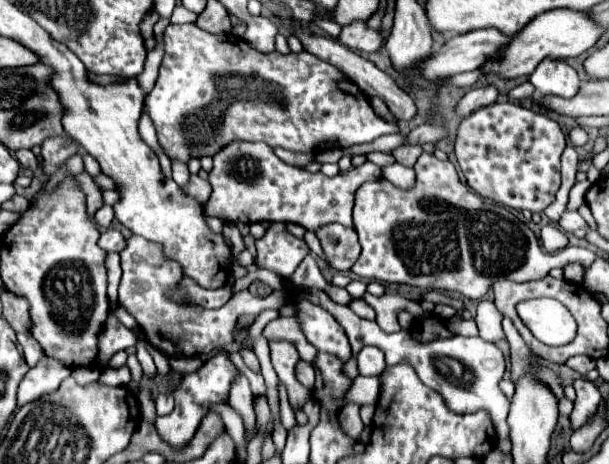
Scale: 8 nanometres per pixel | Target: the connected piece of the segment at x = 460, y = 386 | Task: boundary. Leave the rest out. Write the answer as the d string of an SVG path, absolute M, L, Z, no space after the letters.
M303 289L301 297L307 297L309 301L315 301L317 305L323 305L343 325L343 329L349 337L351 349L359 351L359 349L363 349L363 345L375 345L385 353L387 365L397 365L399 361L409 361L415 367L419 379L427 387L437 391L451 411L455 411L455 413L475 413L475 411L483 409L483 411L489 413L499 441L509 439L509 425L507 425L509 399L499 389L499 381L503 379L503 373L505 373L505 357L495 343L483 341L481 337L461 337L461 335L451 337L451 339L443 339L443 341L417 343L417 341L413 341L409 331L399 331L399 333L391 333L391 335L383 333L375 321L367 321L367 319L357 317L347 305L335 303L323 291Z

